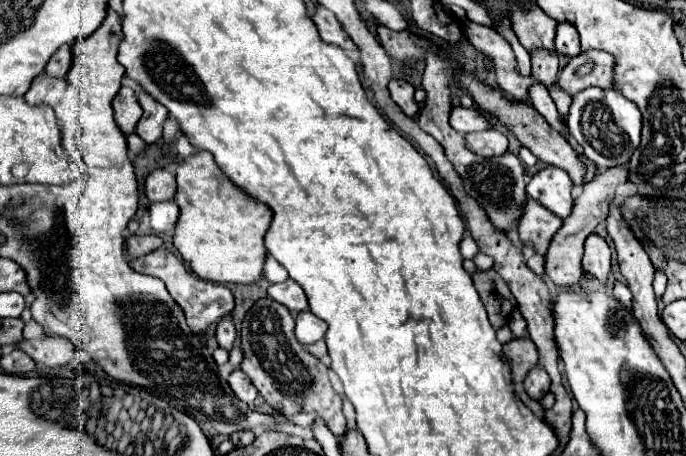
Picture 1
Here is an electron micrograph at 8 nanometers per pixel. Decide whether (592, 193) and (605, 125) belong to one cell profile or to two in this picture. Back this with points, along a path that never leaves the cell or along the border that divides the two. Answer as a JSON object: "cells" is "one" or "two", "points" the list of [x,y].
{"cells":"two","points":[[598,170],[612,168],[620,165],[628,165]]}

